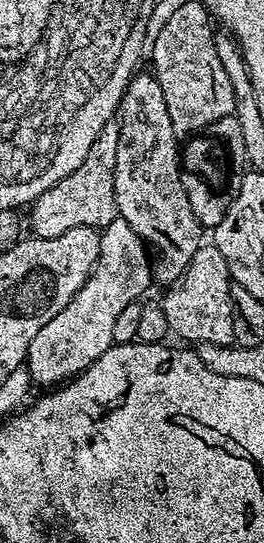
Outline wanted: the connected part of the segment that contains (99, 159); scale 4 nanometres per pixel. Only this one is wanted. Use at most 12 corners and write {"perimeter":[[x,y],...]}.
{"perimeter":[[119,123],[69,176],[30,203],[36,238],[104,228],[115,195]]}

